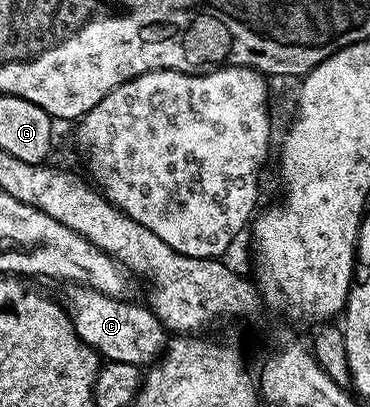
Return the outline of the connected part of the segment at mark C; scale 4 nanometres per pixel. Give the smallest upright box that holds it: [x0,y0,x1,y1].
[62,283,166,367]

